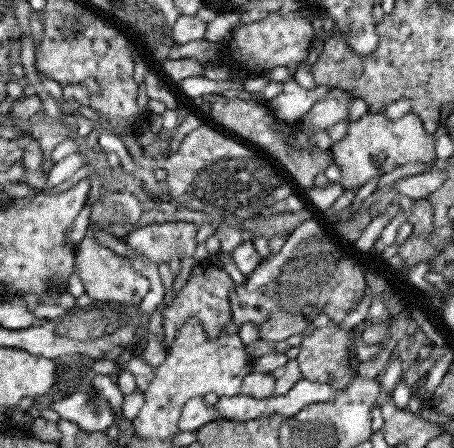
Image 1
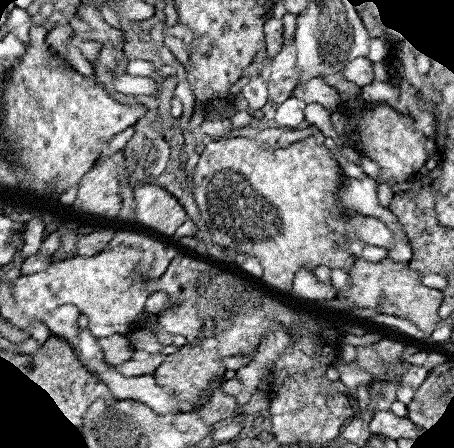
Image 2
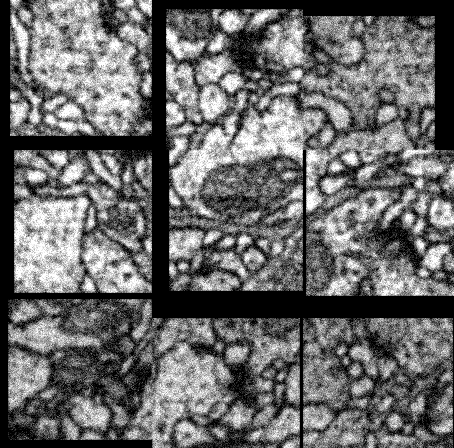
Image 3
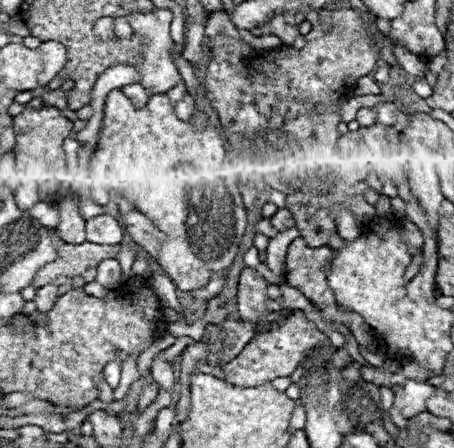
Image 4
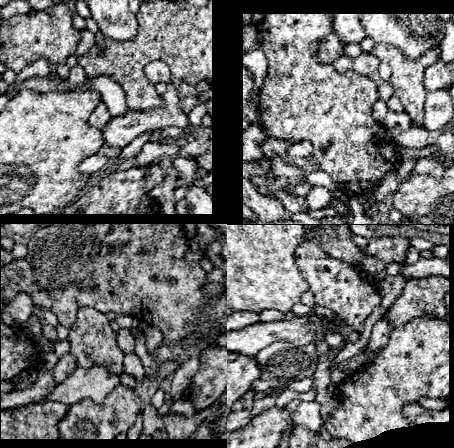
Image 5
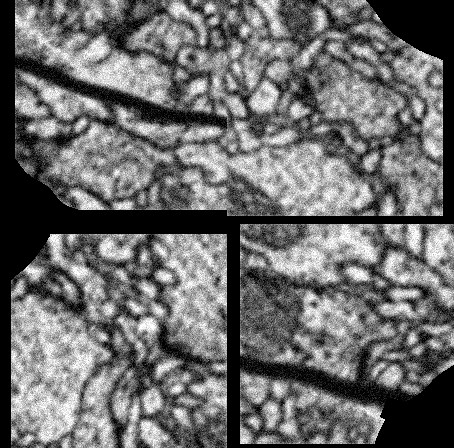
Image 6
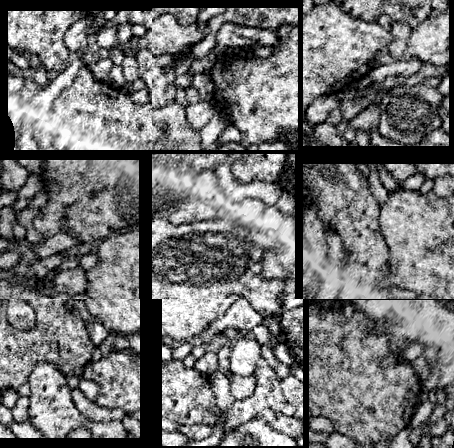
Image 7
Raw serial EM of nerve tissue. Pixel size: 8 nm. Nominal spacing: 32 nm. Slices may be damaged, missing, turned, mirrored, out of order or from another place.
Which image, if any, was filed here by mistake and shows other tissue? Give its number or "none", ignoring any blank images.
none

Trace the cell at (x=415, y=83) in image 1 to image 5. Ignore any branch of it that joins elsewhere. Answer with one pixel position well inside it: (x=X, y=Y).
(x=190, y=42)

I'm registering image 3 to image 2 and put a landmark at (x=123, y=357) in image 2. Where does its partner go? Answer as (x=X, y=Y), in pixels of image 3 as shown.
(x=250, y=413)

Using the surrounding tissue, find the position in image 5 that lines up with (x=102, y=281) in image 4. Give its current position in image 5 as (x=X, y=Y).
(x=387, y=117)

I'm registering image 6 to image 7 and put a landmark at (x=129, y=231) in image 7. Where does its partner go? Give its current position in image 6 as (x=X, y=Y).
(x=297, y=279)

